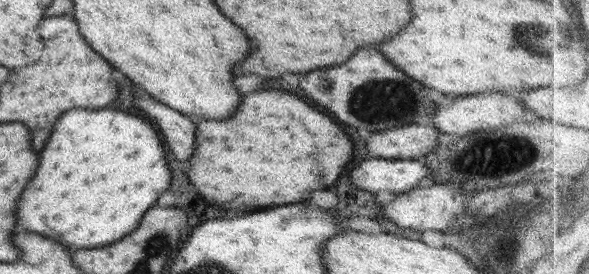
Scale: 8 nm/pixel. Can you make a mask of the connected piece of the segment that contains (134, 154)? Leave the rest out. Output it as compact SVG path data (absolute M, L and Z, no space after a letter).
M110 108L94 112L70 110L58 118L46 148L40 152L36 174L18 200L16 220L28 232L64 242L70 248L100 248L129 235L168 184L170 170L164 160L164 148L148 122Z

